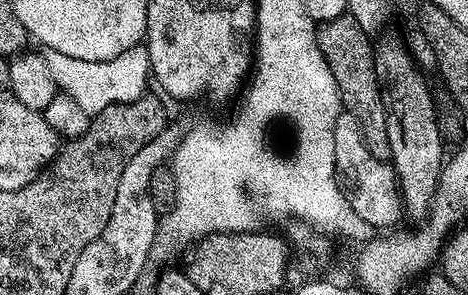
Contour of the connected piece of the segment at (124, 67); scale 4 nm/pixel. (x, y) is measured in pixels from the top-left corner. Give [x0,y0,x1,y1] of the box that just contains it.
[42,45,152,117]

